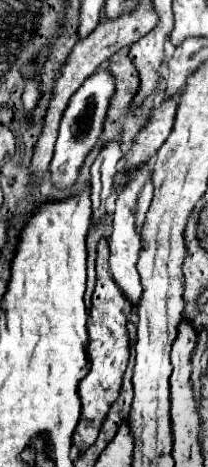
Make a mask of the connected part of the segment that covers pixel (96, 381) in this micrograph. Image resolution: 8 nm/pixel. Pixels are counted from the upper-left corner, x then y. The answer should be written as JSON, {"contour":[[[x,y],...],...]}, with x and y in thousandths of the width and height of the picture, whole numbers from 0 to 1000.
{"contour":[[[495,507],[466,520],[466,610],[447,627],[447,653],[438,653],[438,675],[418,687],[418,709],[428,709],[428,739],[418,739],[418,764],[438,777],[428,803],[380,820],[380,850],[389,850],[389,897],[351,931],[351,949],[380,957],[380,966],[409,966],[476,927],[476,914],[524,880],[524,867],[563,854],[572,829],[591,799],[611,790],[620,773],[620,717],[611,717],[611,683],[639,662],[639,649],[601,640],[591,623],[543,602],[543,589],[524,580],[524,516]]]}

